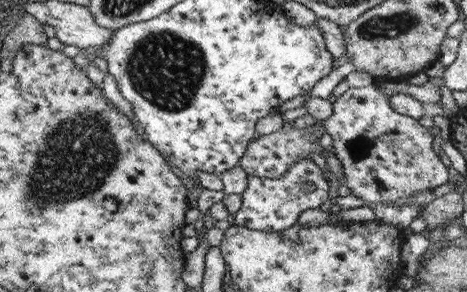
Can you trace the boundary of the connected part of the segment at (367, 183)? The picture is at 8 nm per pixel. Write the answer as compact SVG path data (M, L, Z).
M376 84L359 88L351 86L333 103L333 114L320 122L325 126L324 135L332 147L330 151L341 161L345 173L341 185L352 191L351 201L369 204L396 201L415 192L434 191L450 181L448 164L433 149L431 129L421 125L417 119L396 113L388 99L389 96L384 95Z

